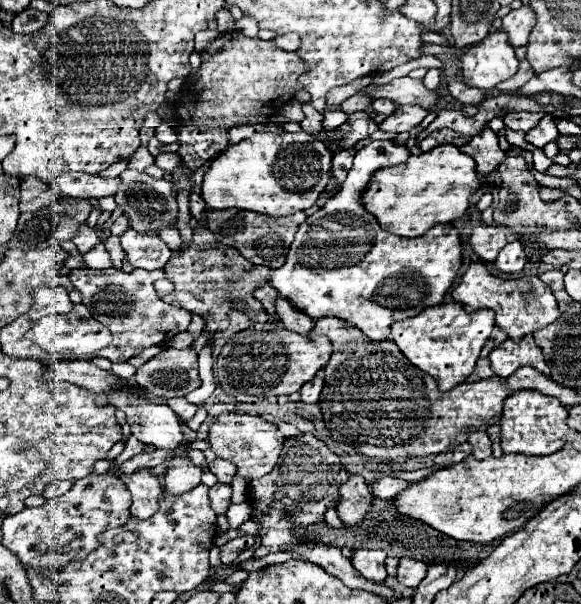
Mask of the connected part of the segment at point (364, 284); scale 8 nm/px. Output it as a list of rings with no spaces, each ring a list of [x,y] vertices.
[[[363,214],[363,218],[375,222],[375,242],[363,254],[363,262],[339,266],[339,270],[307,270],[307,266],[295,262],[295,246],[289,246],[285,264],[271,272],[269,282],[311,320],[335,316],[359,328],[369,340],[387,340],[393,322],[443,302],[461,268],[461,240],[451,224],[437,224],[417,238],[401,238],[381,230],[375,216]]]

